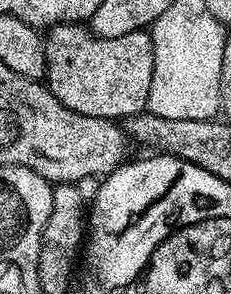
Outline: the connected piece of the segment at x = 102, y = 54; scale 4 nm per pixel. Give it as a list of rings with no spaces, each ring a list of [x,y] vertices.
[[[60,22],[45,31],[46,76],[45,85],[72,112],[80,112],[93,118],[121,120],[136,116],[146,110],[148,88],[152,88],[152,68],[154,67],[154,49],[149,33],[145,29],[119,36],[115,39],[102,39],[90,30],[89,25],[76,22]]]

